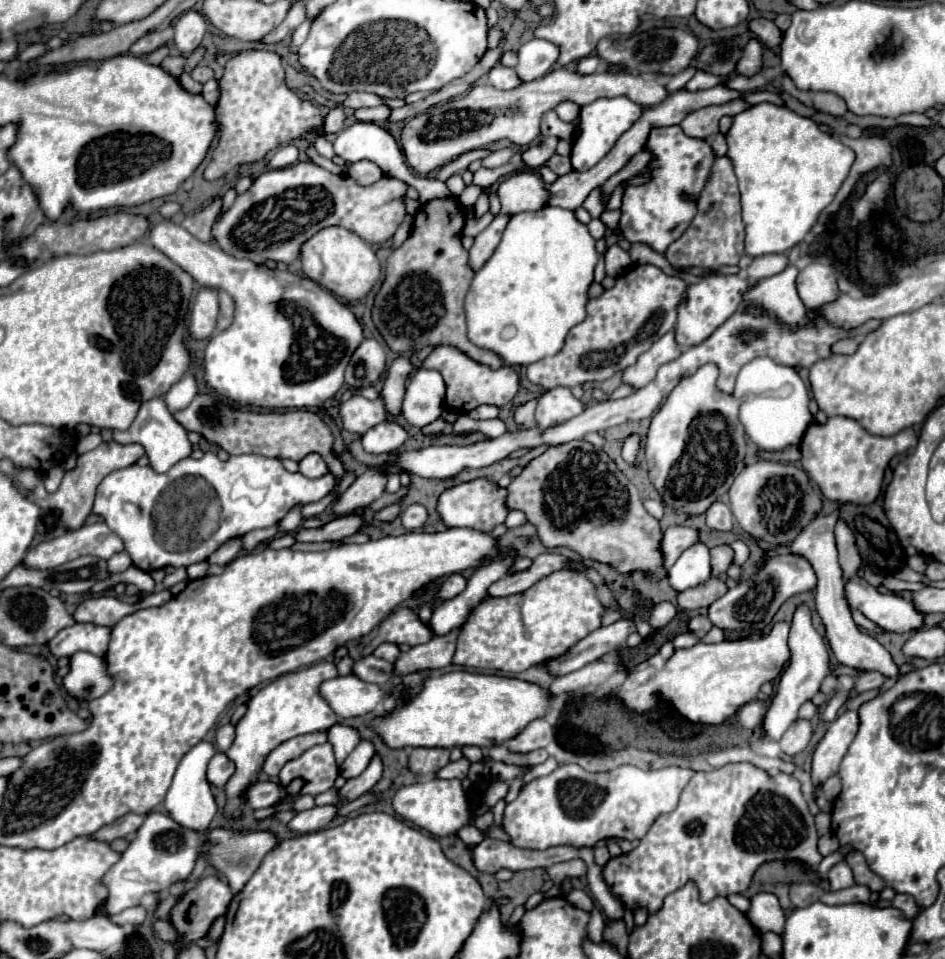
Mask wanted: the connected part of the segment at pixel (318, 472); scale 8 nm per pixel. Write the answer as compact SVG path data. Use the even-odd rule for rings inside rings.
M308 454L304 460L300 460L300 472L306 478L314 478L314 476L322 476L322 472L328 472L324 460L318 454Z

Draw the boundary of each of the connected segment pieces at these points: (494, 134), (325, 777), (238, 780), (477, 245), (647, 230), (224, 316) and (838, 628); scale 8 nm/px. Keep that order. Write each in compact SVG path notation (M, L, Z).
M566 68L552 70L550 74L524 82L514 90L498 90L490 84L472 86L470 94L450 98L444 104L436 104L430 110L410 118L402 130L402 148L406 162L418 174L430 174L452 162L464 152L484 148L496 140L510 140L518 146L530 146L540 138L540 122L548 110L554 110L560 102L576 102L578 106L586 106L596 98L614 98L626 96L640 104L642 108L654 108L670 96L668 88L662 80L654 76L630 74L630 72L594 72L594 74L578 74Z
M324 742L324 744L316 744L316 746L308 748L298 758L286 762L284 768L280 770L278 778L280 778L280 784L290 784L290 780L294 780L294 776L302 776L302 780L306 780L306 788L302 788L302 792L298 792L298 796L294 796L294 800L298 800L304 794L318 796L318 794L330 790L334 786L334 780L338 778L338 774L340 774L340 770L338 770L336 758L334 758L332 744Z
M324 662L324 664L306 666L296 672L300 672L300 674L284 674L284 676L272 680L270 684L266 684L264 688L260 688L248 700L248 710L242 716L242 720L236 724L234 744L224 752L236 764L234 776L230 776L230 780L224 786L226 796L228 796L228 804L226 804L224 812L228 816L238 816L242 812L240 806L242 806L242 794L244 794L246 786L250 786L258 780L256 774L262 772L262 764L264 764L266 756L276 746L280 746L286 740L300 736L300 734L328 730L338 720L336 714L332 712L332 708L326 704L326 700L322 700L322 694L318 692L322 682L338 676L336 666L332 662Z
M496 216L492 220L492 224L476 236L474 246L470 248L470 260L468 260L468 264L474 272L478 272L484 266L484 262L494 254L508 220L510 220L510 216Z
M680 126L652 128L644 150L654 156L648 164L652 180L638 186L622 182L620 230L628 242L640 242L664 254L666 248L686 232L690 220L696 216L698 198L706 180L710 180L710 168L714 166L716 154L706 140L686 136Z
M218 292L218 296L220 296L220 318L218 318L216 330L222 332L222 330L226 330L226 328L232 324L232 320L234 320L234 300L232 300L226 292Z
M839 509L835 510L829 516L816 516L792 542L790 550L804 556L816 576L818 576L818 586L816 586L816 612L820 614L824 626L826 626L826 638L828 644L836 656L836 660L844 666L860 668L860 670L878 670L880 674L892 678L898 674L898 666L892 662L890 654L886 652L884 646L878 644L876 638L870 634L864 634L858 630L858 626L852 620L852 610L849 607L844 591L844 581L842 579L842 570L838 561L838 550L834 544L834 524L839 518Z

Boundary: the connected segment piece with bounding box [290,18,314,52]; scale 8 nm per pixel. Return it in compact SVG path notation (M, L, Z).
M306 20L306 22L302 22L296 30L294 30L294 34L292 34L292 40L290 40L290 46L292 46L292 50L296 52L298 50L298 46L306 40L306 36L308 36L308 32L310 32L310 26L312 26L312 22L314 20Z

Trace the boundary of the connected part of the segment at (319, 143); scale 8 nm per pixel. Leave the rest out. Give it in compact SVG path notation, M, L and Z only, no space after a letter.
M320 134L318 138L316 138L316 142L314 142L314 148L316 148L316 152L320 154L320 156L324 156L324 158L334 158L334 150L332 150L332 144L324 138L324 134Z

